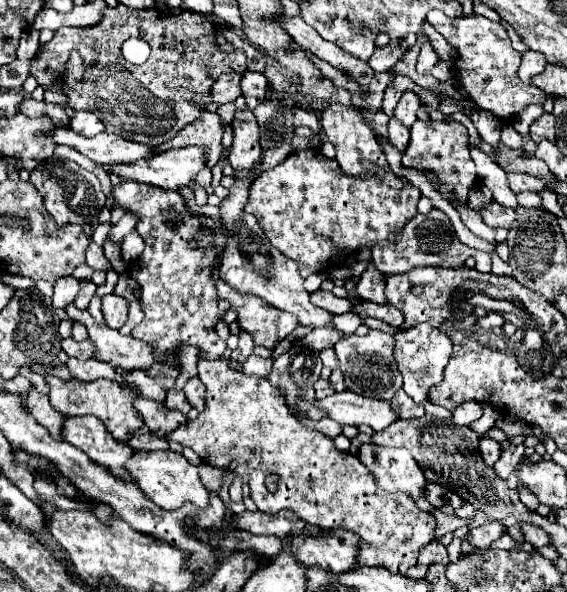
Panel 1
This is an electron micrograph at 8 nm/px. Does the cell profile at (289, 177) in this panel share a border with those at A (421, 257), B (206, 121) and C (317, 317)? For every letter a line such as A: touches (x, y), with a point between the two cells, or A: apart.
A: touches (396, 236)
B: apart
C: touches (266, 236)

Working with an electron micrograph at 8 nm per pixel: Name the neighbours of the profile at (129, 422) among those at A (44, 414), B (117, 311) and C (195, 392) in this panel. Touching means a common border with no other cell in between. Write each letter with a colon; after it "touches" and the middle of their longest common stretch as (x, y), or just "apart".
A: touches (55, 407)
B: apart
C: apart

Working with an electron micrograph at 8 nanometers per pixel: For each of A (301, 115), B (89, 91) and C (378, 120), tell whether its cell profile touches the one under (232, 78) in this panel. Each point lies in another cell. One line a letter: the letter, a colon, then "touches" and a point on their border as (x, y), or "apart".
A: apart
B: touches (218, 77)
C: apart

